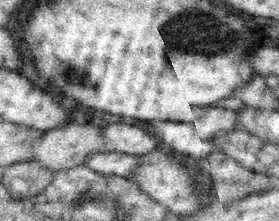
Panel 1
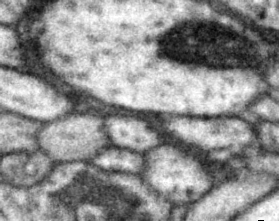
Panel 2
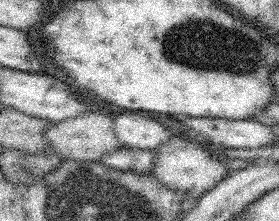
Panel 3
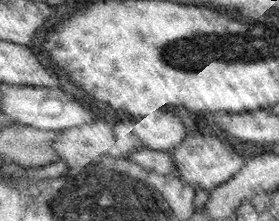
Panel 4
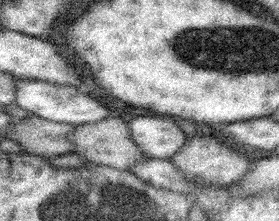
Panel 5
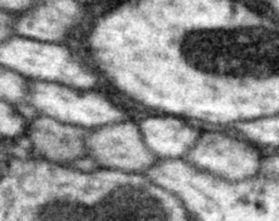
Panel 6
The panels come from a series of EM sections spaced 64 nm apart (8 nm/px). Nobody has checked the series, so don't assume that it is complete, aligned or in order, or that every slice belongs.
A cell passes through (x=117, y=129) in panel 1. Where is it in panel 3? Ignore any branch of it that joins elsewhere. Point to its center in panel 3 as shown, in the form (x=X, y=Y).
(x=136, y=131)

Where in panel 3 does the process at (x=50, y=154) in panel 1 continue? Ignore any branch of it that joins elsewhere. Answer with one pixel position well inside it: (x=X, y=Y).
(x=91, y=137)

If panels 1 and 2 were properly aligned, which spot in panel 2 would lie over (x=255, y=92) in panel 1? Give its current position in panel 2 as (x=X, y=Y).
(x=257, y=103)

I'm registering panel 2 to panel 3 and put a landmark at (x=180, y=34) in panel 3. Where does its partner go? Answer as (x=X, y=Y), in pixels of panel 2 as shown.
(x=181, y=37)

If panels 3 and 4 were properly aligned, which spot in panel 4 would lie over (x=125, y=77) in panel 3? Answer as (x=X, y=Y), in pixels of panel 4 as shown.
(x=118, y=81)

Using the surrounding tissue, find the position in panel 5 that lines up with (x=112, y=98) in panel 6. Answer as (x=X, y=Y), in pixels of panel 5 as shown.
(x=108, y=100)

